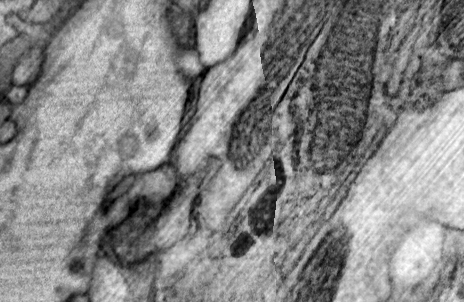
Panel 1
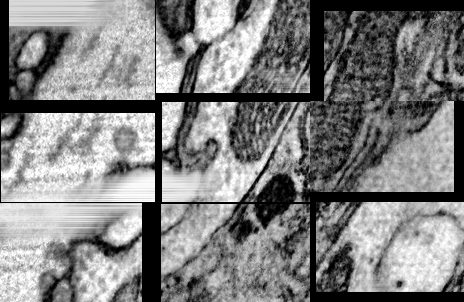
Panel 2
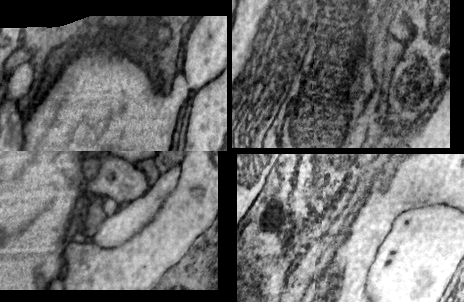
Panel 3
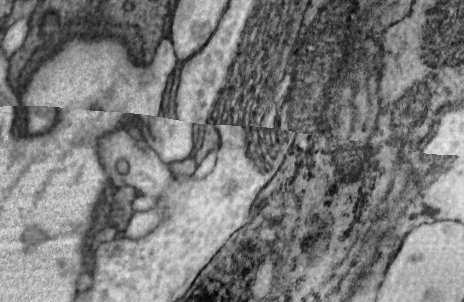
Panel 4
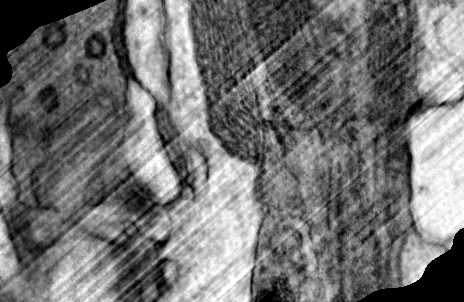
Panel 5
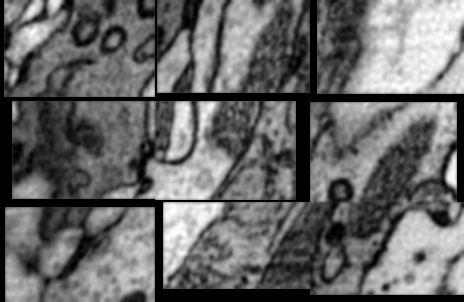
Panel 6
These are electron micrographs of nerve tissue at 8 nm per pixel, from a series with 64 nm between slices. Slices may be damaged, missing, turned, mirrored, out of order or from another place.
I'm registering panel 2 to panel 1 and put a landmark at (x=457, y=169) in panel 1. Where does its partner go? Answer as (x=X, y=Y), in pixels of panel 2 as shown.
(x=449, y=174)

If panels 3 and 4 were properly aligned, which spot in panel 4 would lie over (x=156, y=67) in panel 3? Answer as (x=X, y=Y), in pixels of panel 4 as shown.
(x=145, y=31)

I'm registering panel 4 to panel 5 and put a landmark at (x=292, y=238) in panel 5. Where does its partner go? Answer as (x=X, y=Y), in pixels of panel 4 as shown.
(x=256, y=259)

